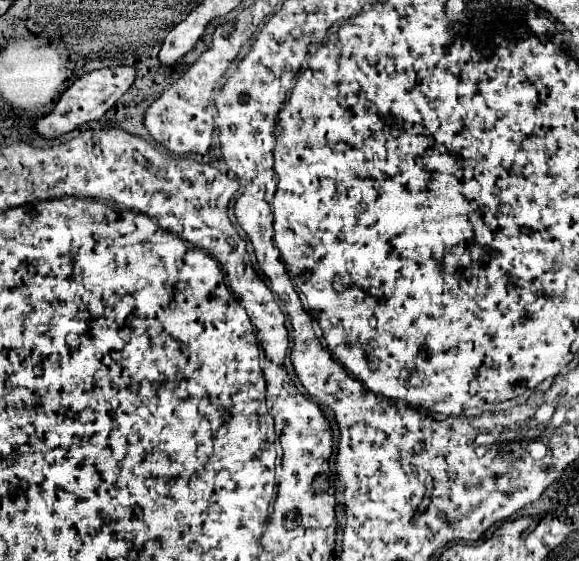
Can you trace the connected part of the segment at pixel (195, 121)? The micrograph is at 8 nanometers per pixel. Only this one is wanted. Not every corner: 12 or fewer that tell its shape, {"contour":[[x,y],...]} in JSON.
{"contour":[[213,105],[147,107],[149,137],[175,155],[207,155]]}

